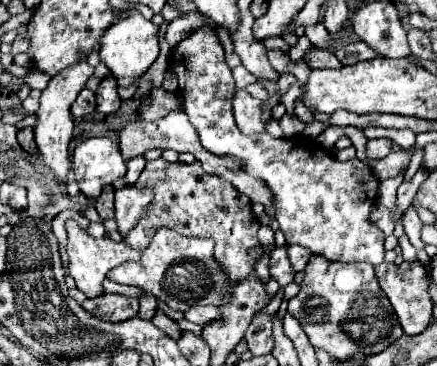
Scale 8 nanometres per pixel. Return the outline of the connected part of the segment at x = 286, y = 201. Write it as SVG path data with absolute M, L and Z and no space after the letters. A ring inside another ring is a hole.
M210 27L198 29L196 33L188 35L184 41L178 43L178 47L172 53L170 69L178 75L178 89L182 95L182 107L188 115L190 123L198 131L198 139L204 149L218 157L232 157L242 163L242 171L246 171L252 177L262 179L268 189L274 195L274 219L280 225L280 231L286 237L286 243L298 243L302 247L308 247L312 253L320 253L330 261L342 261L342 263L358 263L366 261L372 265L378 265L384 261L384 233L370 223L370 207L376 199L378 191L378 179L370 171L370 167L360 159L350 161L338 161L328 151L320 149L316 141L304 141L304 139L286 139L286 137L272 137L268 131L266 135L260 135L258 141L250 139L248 135L242 135L240 129L234 123L234 115L230 111L230 95L234 95L234 79L232 71L224 61L224 47L218 41L218 35Z

